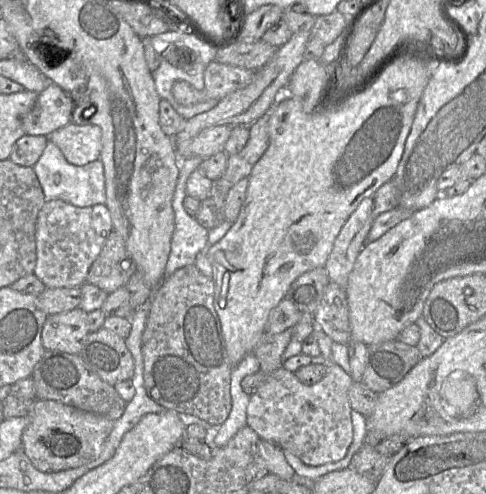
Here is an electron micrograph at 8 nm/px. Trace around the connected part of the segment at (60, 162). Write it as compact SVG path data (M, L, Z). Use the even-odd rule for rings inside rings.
M48 140L33 169L46 201L59 199L76 207L92 207L106 203L104 167L100 159L84 166L74 166L68 163L60 149Z

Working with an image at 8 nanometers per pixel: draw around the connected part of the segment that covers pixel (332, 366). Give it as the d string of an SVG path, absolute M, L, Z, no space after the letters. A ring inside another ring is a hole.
M329 362L326 366L326 375L314 385L302 384L295 373L281 366L268 375L267 380L250 397L247 407L247 425L260 439L291 451L309 466L320 466L341 460L353 440L352 408L348 399L348 391L353 380L338 364Z

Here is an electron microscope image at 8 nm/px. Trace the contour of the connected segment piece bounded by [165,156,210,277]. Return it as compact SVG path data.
M197 156L180 159L179 176L172 200L175 216L175 229L171 239L171 250L165 267L165 277L196 261L196 257L208 248L208 230L191 217L184 208L187 196L186 182L189 176L200 168L202 160Z

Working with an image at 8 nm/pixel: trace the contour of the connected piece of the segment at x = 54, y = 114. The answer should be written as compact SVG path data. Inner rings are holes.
M55 84L38 94L33 108L22 119L26 135L46 136L71 123L74 101Z

